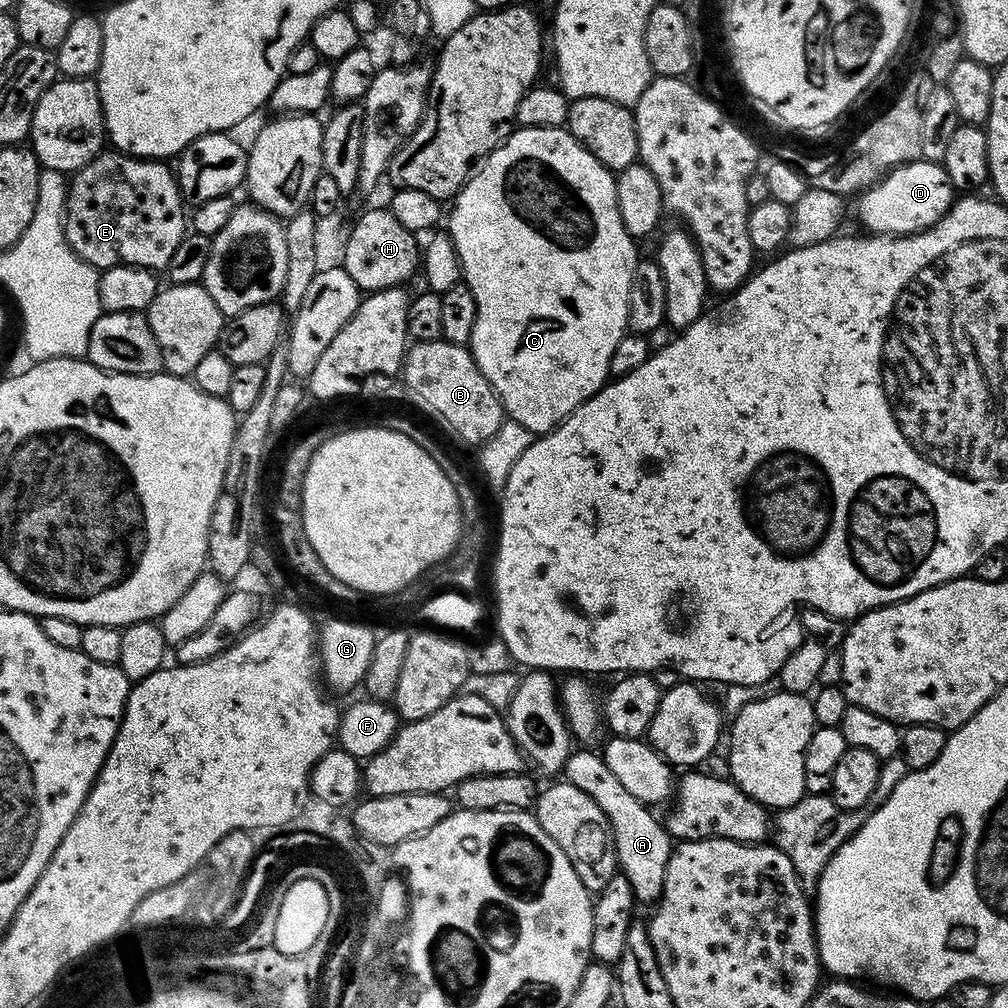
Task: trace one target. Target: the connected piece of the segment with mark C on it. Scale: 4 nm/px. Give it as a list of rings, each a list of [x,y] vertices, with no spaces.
[[[517,127],[504,140],[500,141],[492,152],[483,157],[480,169],[469,175],[464,186],[451,201],[452,213],[447,213],[446,231],[452,237],[458,250],[460,264],[464,268],[463,283],[470,286],[474,294],[474,302],[478,302],[478,322],[474,322],[474,334],[470,351],[476,365],[490,382],[496,396],[504,406],[504,411],[511,419],[522,422],[526,430],[534,434],[551,432],[557,424],[564,423],[570,413],[582,402],[595,396],[609,379],[610,358],[612,351],[624,340],[629,331],[628,299],[630,298],[630,278],[638,263],[636,256],[637,241],[622,226],[622,218],[618,214],[618,198],[616,197],[616,177],[608,171],[590,150],[586,150],[574,139],[571,132],[563,127],[534,128]]]

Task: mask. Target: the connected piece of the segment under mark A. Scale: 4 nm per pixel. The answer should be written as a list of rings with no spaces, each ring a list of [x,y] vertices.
[[[576,750],[564,763],[563,779],[567,783],[578,786],[578,790],[590,794],[598,806],[602,806],[602,814],[608,819],[608,829],[612,832],[612,841],[616,847],[616,863],[619,871],[630,882],[632,893],[641,905],[651,905],[659,900],[664,889],[666,866],[672,857],[674,837],[667,827],[655,816],[649,805],[639,801],[633,794],[618,782],[617,775],[606,766],[603,755],[599,751]]]

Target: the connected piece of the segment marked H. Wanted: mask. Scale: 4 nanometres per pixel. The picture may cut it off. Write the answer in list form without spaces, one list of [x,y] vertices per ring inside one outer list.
[[[387,207],[372,208],[369,212],[361,214],[354,228],[349,229],[346,238],[346,248],[344,250],[343,267],[350,274],[355,284],[361,291],[380,291],[386,288],[401,287],[420,266],[420,246],[416,244],[417,237],[415,233],[406,230]]]

